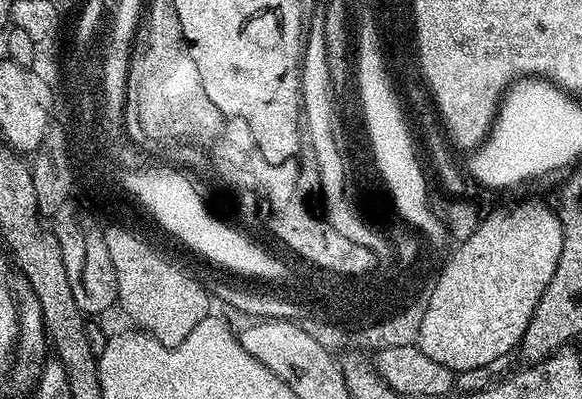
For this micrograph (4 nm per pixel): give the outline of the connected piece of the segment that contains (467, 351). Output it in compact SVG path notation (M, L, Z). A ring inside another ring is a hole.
M522 203L498 207L493 214L482 216L481 225L466 241L454 248L456 258L449 266L441 285L433 293L433 306L427 307L425 322L419 327L415 342L423 355L431 355L435 363L454 371L471 367L493 367L500 357L516 350L521 336L531 323L531 315L555 275L559 255L563 251L561 218L545 205Z

